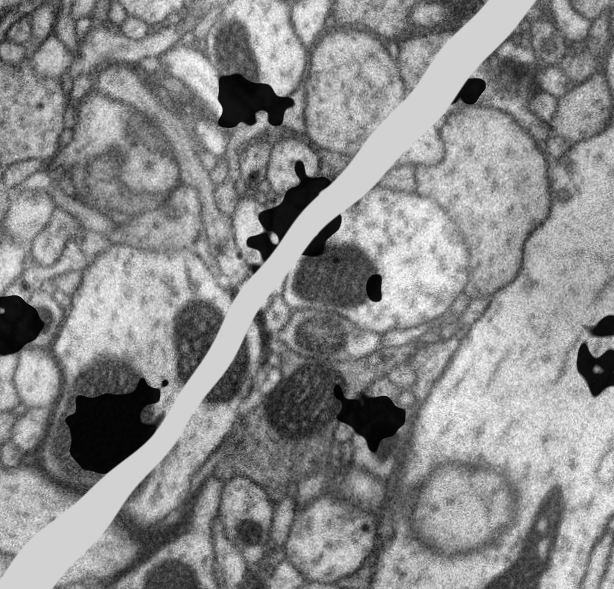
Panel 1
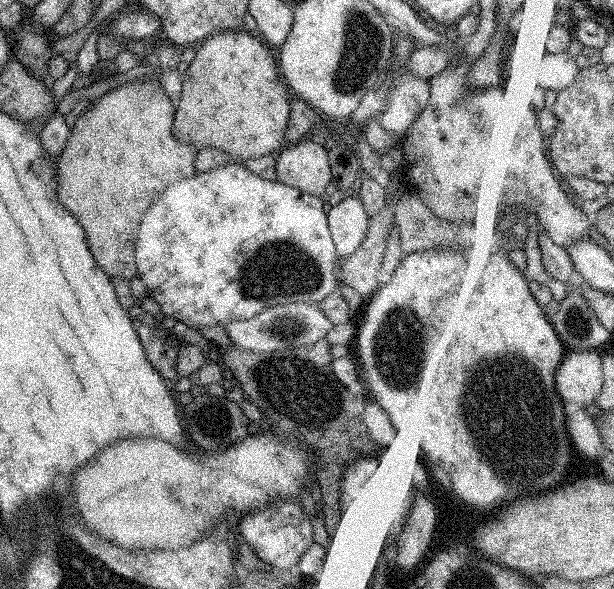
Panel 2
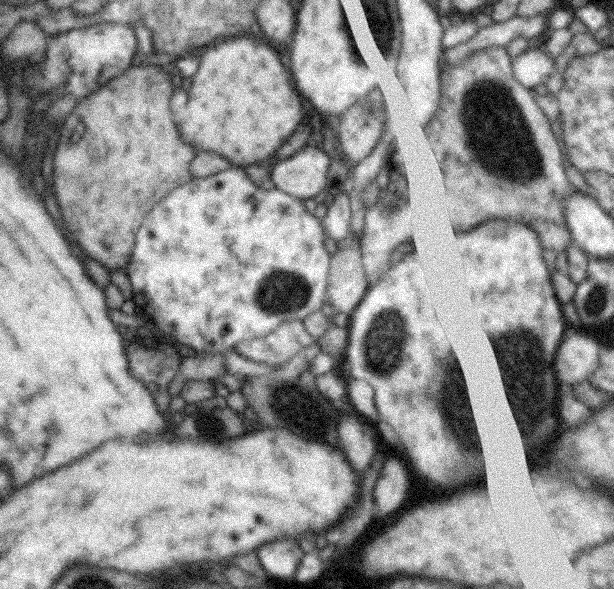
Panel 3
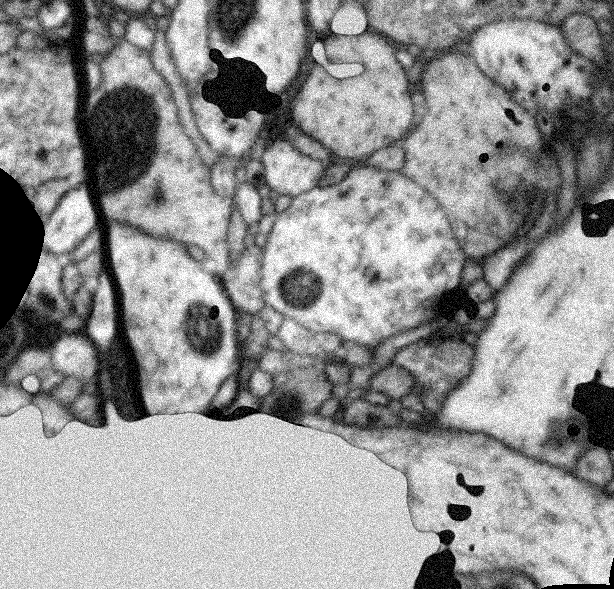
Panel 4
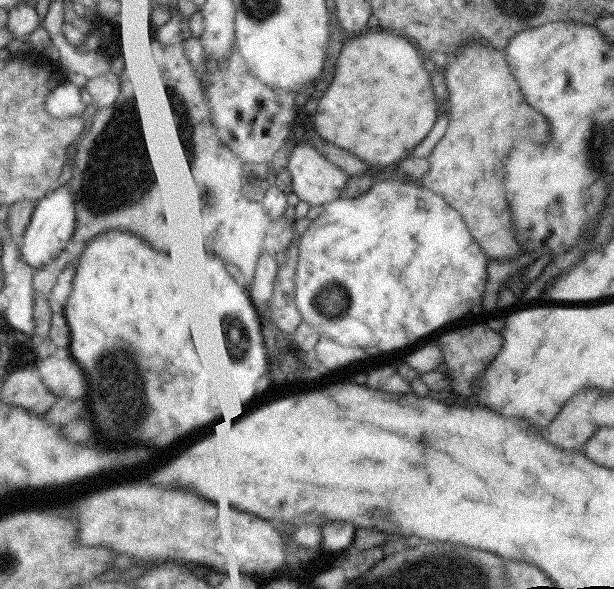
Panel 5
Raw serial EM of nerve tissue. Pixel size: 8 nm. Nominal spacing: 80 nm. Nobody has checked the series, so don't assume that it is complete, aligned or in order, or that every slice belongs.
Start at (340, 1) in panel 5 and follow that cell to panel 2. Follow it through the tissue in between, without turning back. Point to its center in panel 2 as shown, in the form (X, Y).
(271, 15)

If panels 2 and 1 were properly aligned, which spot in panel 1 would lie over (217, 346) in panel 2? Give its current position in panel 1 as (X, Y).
(378, 359)

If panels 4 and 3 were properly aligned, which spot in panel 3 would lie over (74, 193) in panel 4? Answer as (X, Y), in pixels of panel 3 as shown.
(579, 187)

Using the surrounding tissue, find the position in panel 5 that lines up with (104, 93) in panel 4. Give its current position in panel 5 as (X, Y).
(114, 102)

